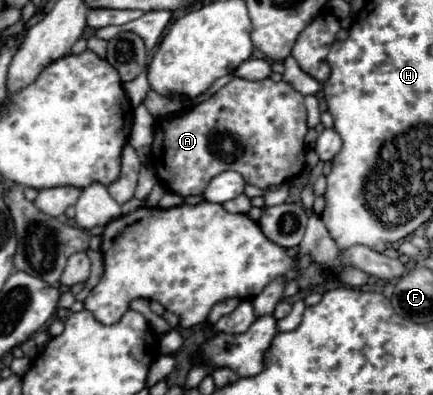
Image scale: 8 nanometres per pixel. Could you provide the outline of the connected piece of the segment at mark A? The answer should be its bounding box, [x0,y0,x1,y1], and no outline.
[151,78,307,196]

